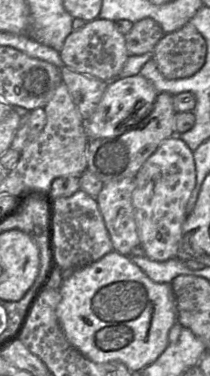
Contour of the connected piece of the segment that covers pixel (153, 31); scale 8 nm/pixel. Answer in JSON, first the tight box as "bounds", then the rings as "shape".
{"bounds":[124,18,165,56],"shape":[[[144,18],[133,24],[124,36],[129,55],[138,56],[152,52],[165,35],[162,27],[152,18]]]}

